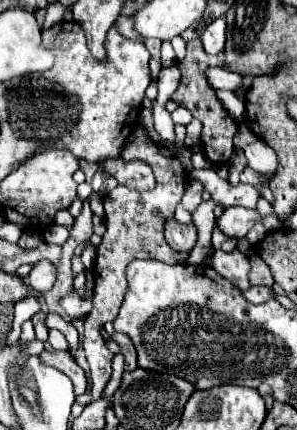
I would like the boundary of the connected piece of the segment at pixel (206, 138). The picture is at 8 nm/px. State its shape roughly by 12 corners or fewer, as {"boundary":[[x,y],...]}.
{"boundary":[[201,41],[187,43],[173,101],[201,121],[207,159],[231,159],[235,119],[203,75],[223,67]]}

